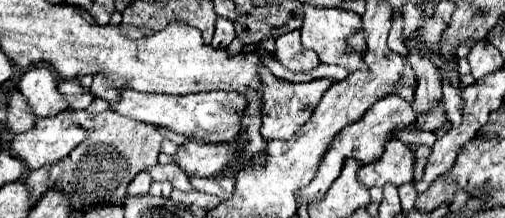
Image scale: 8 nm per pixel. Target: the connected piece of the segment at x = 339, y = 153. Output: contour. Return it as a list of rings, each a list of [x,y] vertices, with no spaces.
[[[386,95],[384,99],[380,99],[378,103],[374,103],[366,111],[366,117],[362,117],[358,123],[348,125],[346,129],[342,129],[342,133],[338,133],[338,137],[334,139],[334,145],[330,145],[326,157],[322,159],[322,165],[320,165],[314,181],[308,187],[300,189],[300,195],[306,201],[318,201],[318,199],[322,199],[322,195],[328,191],[328,187],[332,185],[332,181],[338,177],[338,173],[340,173],[346,157],[356,157],[362,163],[376,161],[378,153],[382,153],[384,143],[390,139],[390,133],[394,129],[402,129],[402,127],[412,127],[414,125],[414,127],[424,129],[424,131],[436,131],[436,129],[442,129],[446,125],[446,121],[448,119],[446,119],[446,111],[444,111],[444,101],[436,101],[436,105],[428,113],[422,115],[422,113],[418,113],[418,111],[412,109],[412,101],[406,101],[400,95]]]

